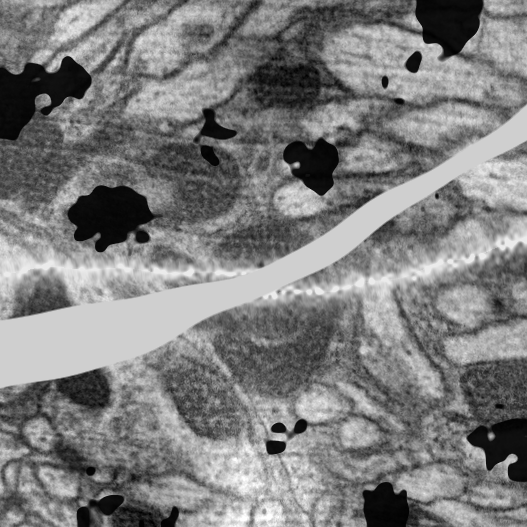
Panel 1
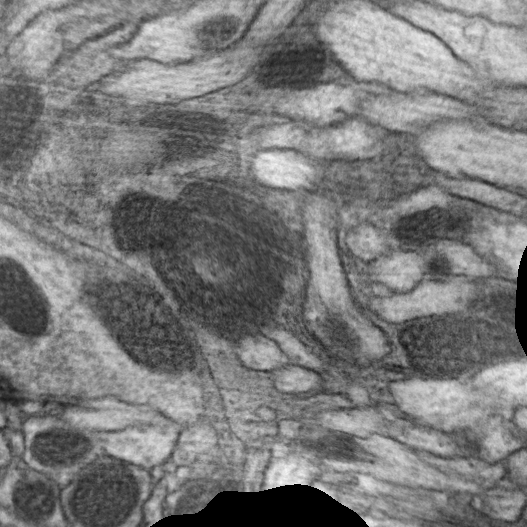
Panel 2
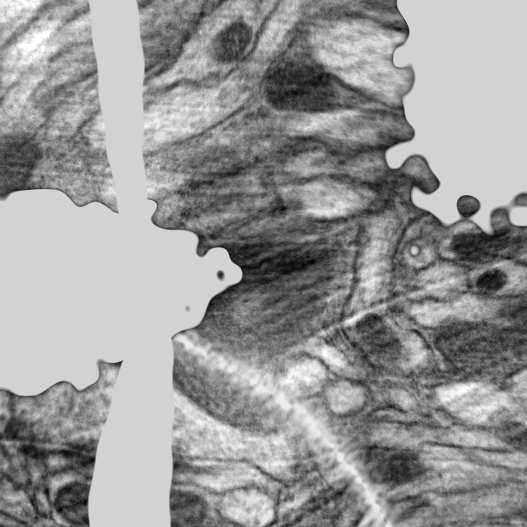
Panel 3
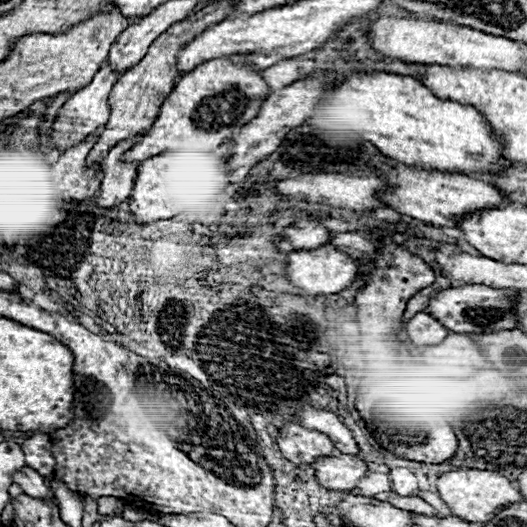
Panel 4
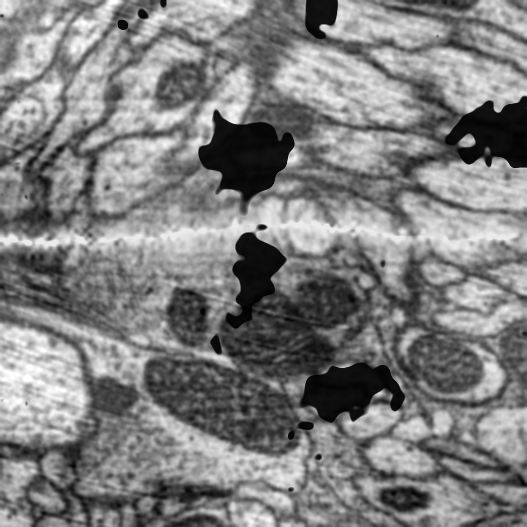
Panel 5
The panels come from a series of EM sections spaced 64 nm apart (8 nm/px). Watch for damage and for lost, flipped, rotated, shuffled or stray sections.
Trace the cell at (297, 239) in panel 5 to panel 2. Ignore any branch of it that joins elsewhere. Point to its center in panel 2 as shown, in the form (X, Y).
(280, 169)

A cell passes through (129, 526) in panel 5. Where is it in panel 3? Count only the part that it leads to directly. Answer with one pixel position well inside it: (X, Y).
(35, 467)

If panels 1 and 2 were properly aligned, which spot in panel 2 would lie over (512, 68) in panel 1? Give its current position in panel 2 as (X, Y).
(507, 74)

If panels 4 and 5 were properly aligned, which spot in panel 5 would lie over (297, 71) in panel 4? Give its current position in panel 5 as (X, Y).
(250, 41)

